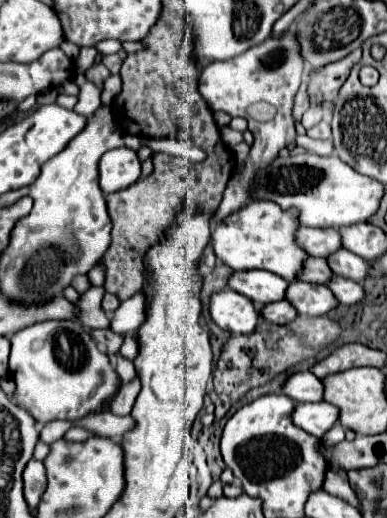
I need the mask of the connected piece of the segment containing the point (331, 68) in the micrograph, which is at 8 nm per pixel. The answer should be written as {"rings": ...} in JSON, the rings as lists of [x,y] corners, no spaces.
{"rings":[[[355,49],[351,55],[347,55],[341,61],[329,63],[319,71],[309,71],[309,95],[311,103],[317,101],[335,101],[335,95],[339,93],[339,87],[347,81],[347,75],[351,73],[351,67],[359,63],[361,49]]]}

